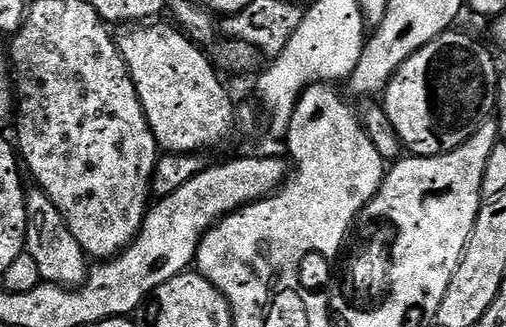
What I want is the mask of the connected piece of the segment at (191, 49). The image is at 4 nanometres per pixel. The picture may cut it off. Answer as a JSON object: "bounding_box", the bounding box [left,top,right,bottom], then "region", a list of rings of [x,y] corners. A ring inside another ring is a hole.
{"bounding_box":[116,21,236,155],"region":[[[154,21],[149,25],[138,25],[133,29],[126,29],[126,31],[121,36],[120,34],[117,36],[116,42],[118,44],[118,52],[124,57],[124,61],[126,62],[126,68],[128,69],[128,73],[132,77],[132,81],[136,85],[136,93],[140,97],[140,105],[144,109],[144,113],[146,114],[146,120],[148,121],[148,125],[152,129],[152,133],[154,134],[154,140],[158,143],[159,148],[163,152],[169,153],[171,151],[175,151],[176,153],[180,153],[181,155],[188,155],[191,153],[202,153],[207,149],[205,147],[214,147],[217,145],[221,139],[226,139],[230,135],[230,130],[233,132],[236,127],[236,103],[233,103],[230,100],[230,95],[226,92],[226,87],[224,84],[218,80],[219,72],[216,70],[215,64],[212,62],[211,56],[209,54],[206,55],[201,46],[195,43],[193,39],[190,38],[189,35],[183,33],[177,26],[171,25],[169,27],[168,24],[162,23],[163,21]]]}

